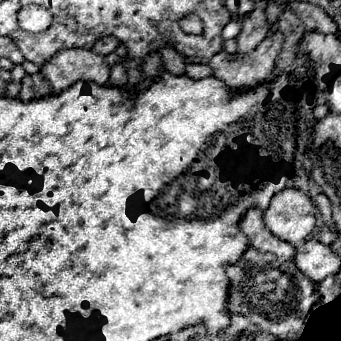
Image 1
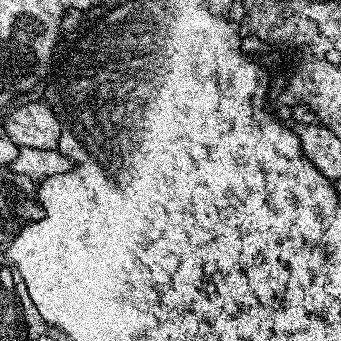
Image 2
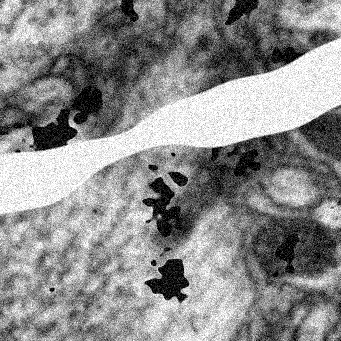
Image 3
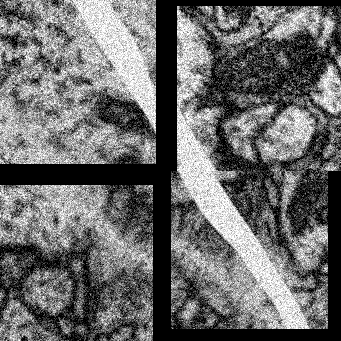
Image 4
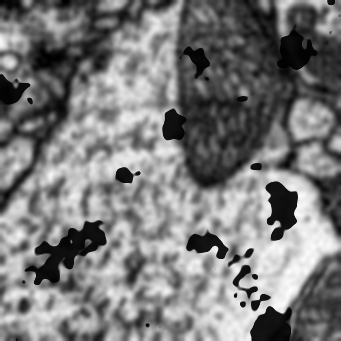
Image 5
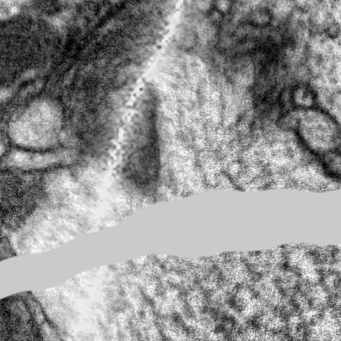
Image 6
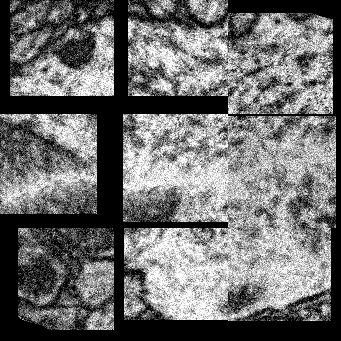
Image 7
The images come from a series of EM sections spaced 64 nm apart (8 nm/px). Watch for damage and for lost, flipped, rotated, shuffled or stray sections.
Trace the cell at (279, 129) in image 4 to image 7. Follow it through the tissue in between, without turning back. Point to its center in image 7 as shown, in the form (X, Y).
(99, 279)

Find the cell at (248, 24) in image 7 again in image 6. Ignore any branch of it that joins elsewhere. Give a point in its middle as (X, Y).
(337, 162)

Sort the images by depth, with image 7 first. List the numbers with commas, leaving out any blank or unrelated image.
7, 5, 2, 6, 1, 3, 4

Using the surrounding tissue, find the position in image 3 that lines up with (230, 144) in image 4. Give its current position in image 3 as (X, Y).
(225, 184)

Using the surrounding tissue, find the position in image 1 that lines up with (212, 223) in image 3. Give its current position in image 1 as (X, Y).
(197, 232)

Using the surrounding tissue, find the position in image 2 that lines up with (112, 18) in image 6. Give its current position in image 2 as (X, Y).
(108, 35)

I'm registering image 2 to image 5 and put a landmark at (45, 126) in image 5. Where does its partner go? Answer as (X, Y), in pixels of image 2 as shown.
(293, 117)

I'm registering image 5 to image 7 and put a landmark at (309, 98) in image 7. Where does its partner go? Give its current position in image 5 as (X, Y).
(46, 300)

